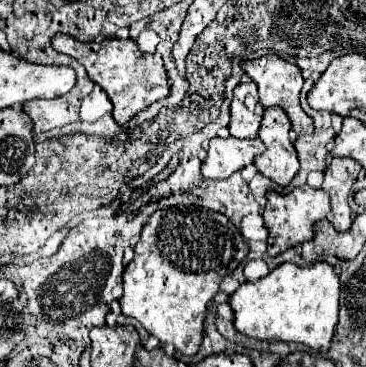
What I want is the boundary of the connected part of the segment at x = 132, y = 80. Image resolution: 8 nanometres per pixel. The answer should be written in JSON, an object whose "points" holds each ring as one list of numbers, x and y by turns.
{"points":[[55,34,53,36,53,48,57,52,73,56,77,62,81,62,89,74,89,78,99,84,109,100,113,102,113,118,123,126,127,124,137,112,145,110,155,100,161,100,169,94,169,76,163,66,161,54,147,54,137,48,137,44,129,40,119,38,105,38,101,42,79,42,69,34]]}

